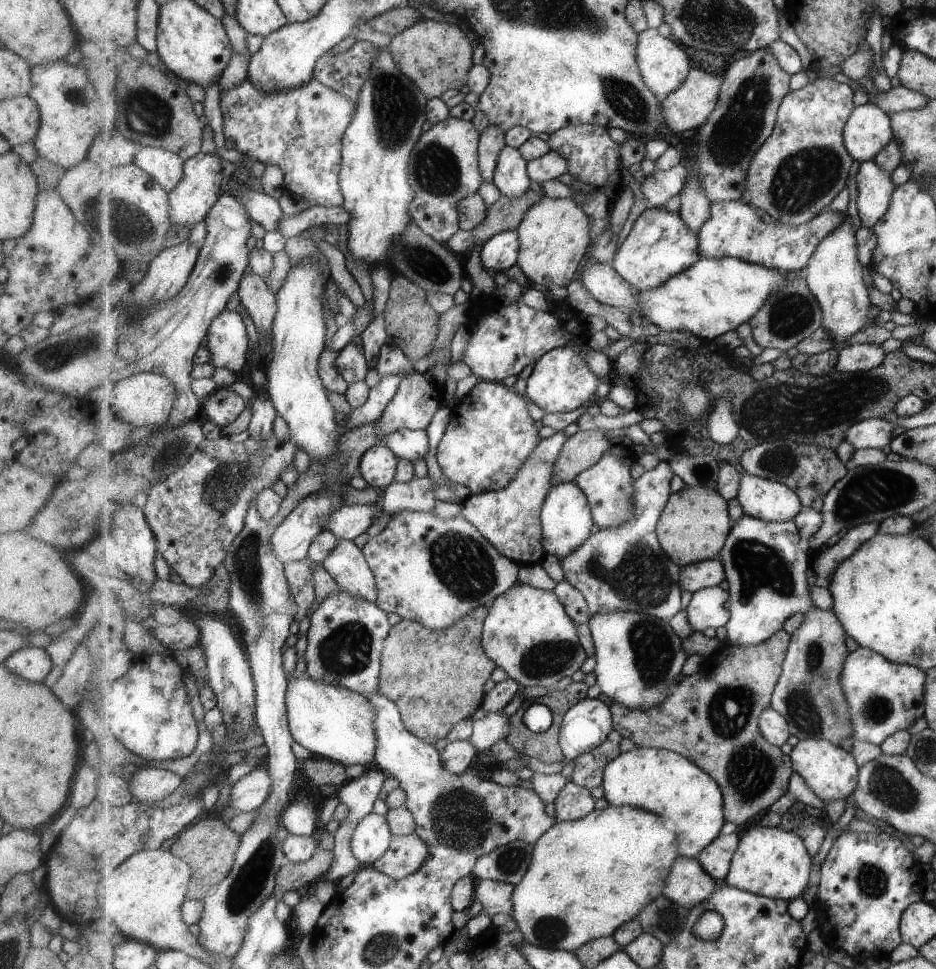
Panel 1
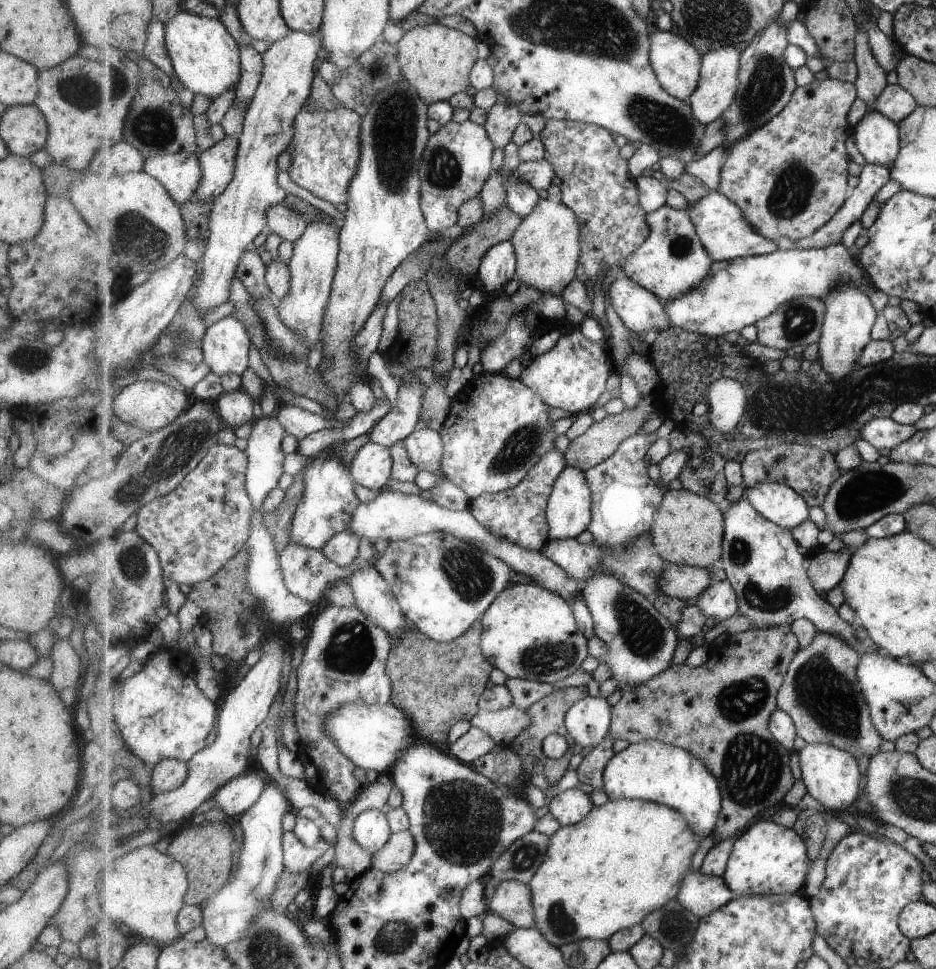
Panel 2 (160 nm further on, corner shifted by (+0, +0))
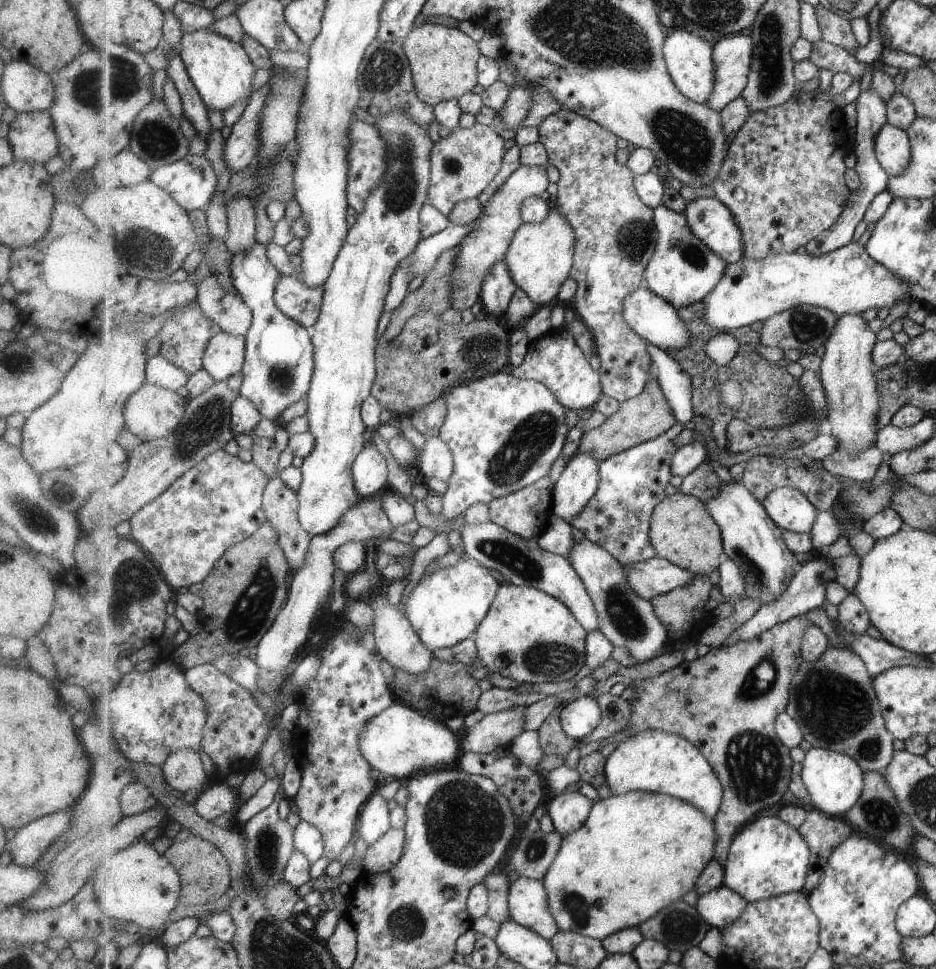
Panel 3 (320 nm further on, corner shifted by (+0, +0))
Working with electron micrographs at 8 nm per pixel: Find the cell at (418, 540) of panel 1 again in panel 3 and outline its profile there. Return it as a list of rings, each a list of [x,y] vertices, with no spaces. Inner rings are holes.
[[[463,556],[455,564],[446,566],[437,569],[427,578],[421,578],[405,600],[405,613],[429,650],[455,646],[465,638],[474,637],[480,624],[488,616],[489,609],[492,608],[498,590],[503,584],[501,578],[492,573],[493,570],[469,556]]]

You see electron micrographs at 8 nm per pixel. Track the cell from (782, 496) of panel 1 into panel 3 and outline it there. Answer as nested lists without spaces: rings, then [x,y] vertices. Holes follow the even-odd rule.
[[[793,487],[776,488],[762,502],[771,518],[785,531],[811,534],[820,510]]]

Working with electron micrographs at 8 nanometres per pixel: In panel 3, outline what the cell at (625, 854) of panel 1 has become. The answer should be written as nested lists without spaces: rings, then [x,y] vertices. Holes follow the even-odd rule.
[[[629,791],[625,794],[612,795],[609,798],[597,800],[596,805],[592,808],[588,821],[575,833],[568,834],[563,839],[559,854],[549,869],[547,876],[543,879],[549,895],[549,904],[560,930],[573,931],[582,935],[603,940],[610,934],[620,930],[639,927],[646,920],[655,916],[661,910],[674,902],[681,901],[687,892],[696,888],[696,882],[699,880],[708,864],[716,856],[716,820],[711,818],[705,811],[696,807],[693,803],[685,799],[677,798],[671,795],[652,793],[645,791]]]

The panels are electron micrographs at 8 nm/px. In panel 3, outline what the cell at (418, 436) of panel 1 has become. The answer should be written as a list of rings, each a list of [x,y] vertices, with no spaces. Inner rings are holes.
[[[440,436],[425,438],[425,445],[419,457],[418,466],[425,477],[435,477],[448,482],[456,472],[456,458],[453,451]]]

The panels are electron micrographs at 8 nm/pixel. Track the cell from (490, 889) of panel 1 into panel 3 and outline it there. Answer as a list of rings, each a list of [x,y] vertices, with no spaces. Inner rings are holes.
[[[519,877],[510,888],[508,903],[512,920],[551,940],[560,926],[550,909],[544,880]]]

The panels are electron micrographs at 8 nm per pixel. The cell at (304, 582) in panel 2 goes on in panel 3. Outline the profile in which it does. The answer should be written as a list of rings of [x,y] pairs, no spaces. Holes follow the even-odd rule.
[[[277,474],[266,486],[264,507],[271,526],[279,534],[279,542],[288,556],[293,576],[303,566],[313,538],[300,523],[300,498],[297,492],[285,486]]]

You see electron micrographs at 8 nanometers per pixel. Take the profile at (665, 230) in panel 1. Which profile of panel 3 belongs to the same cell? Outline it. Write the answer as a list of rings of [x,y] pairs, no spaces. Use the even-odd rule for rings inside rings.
[[[659,205],[654,208],[654,221],[660,238],[656,253],[645,269],[646,287],[678,309],[703,301],[720,284],[729,263],[692,231],[685,213]]]

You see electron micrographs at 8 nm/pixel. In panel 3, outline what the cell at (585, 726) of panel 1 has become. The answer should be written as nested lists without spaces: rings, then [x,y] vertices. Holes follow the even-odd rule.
[[[586,695],[571,701],[560,714],[565,732],[577,741],[589,736],[601,724],[602,716],[598,700]]]

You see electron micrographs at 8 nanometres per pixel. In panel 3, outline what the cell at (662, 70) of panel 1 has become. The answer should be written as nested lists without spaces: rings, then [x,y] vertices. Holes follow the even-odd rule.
[[[680,29],[668,31],[668,38],[664,44],[664,55],[669,72],[677,88],[695,102],[707,104],[712,100],[716,90],[716,60],[714,59],[715,45],[707,40]]]

